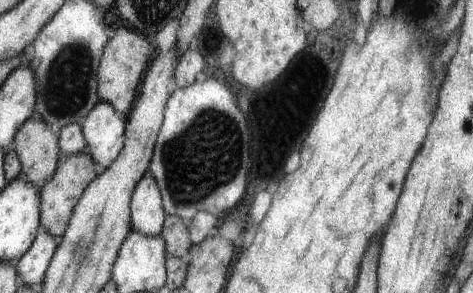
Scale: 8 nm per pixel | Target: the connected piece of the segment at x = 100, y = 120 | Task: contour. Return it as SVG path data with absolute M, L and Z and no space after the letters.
M102 100L88 112L86 119L80 121L79 124L82 126L87 143L87 153L90 153L93 160L96 161L99 170L110 167L125 147L126 119L120 115L120 112L112 104Z

